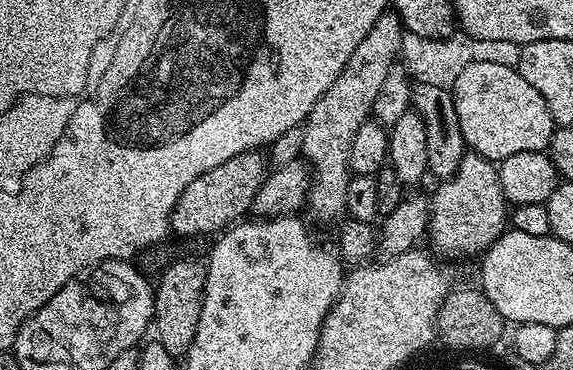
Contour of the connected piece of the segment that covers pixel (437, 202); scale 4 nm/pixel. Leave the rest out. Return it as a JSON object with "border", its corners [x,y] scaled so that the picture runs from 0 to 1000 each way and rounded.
{"border":[[[815,405],[803,435],[799,465],[785,484],[770,486],[763,503],[757,527],[749,530],[747,657],[750,646],[749,665],[773,703],[806,700],[812,689],[832,692],[859,665],[876,638],[876,627],[885,622],[887,551],[880,511],[873,505],[864,432],[848,430],[829,408]]]}

